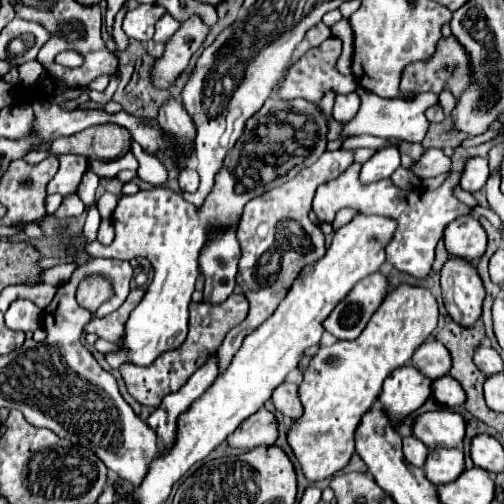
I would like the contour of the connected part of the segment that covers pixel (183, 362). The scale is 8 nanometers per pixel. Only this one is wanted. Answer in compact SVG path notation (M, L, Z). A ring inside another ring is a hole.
M230 294L228 300L224 300L218 306L208 304L208 302L192 301L192 304L189 305L188 334L180 348L160 354L150 366L140 367L132 362L122 364L120 374L126 382L128 392L142 406L158 408L166 394L180 390L186 384L186 378L190 378L190 374L194 374L194 370L198 370L198 366L202 366L202 362L206 362L206 358L210 354L214 354L214 350L220 348L222 336L226 336L228 330L232 330L236 324L240 324L246 318L246 314L248 314L248 302L242 294Z

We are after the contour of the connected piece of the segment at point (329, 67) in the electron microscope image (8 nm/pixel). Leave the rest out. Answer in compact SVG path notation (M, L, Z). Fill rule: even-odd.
M328 38L326 42L322 42L320 46L316 48L310 48L290 70L288 70L288 76L284 80L284 86L280 90L280 98L284 100L294 100L294 98L306 98L314 104L320 102L320 98L324 96L326 90L336 90L338 94L348 94L348 92L354 92L356 90L356 82L352 76L344 76L336 70L336 60L340 58L340 52L342 52L342 42L338 38Z

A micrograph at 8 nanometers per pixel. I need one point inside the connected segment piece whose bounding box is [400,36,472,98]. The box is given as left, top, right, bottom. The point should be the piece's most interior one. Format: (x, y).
(449, 68)

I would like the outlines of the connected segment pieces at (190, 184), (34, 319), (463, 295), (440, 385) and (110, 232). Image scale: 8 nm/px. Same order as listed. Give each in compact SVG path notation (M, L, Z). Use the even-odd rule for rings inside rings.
M184 168L180 172L180 188L186 190L186 192L196 192L198 190L198 184L200 184L200 178L198 178L198 172L194 168Z
M14 300L6 310L6 326L12 330L34 332L42 324L42 310L30 300Z
M450 258L442 268L442 300L452 316L452 320L460 326L474 326L480 320L482 314L482 302L484 302L484 286L480 282L480 276L470 262L462 262L462 258Z
M442 376L432 382L432 396L446 408L456 408L466 402L466 392L452 376Z
M102 220L100 230L98 230L98 242L104 244L104 246L108 246L108 244L112 244L112 240L114 240L114 228L112 228L112 222L110 222L110 220Z

